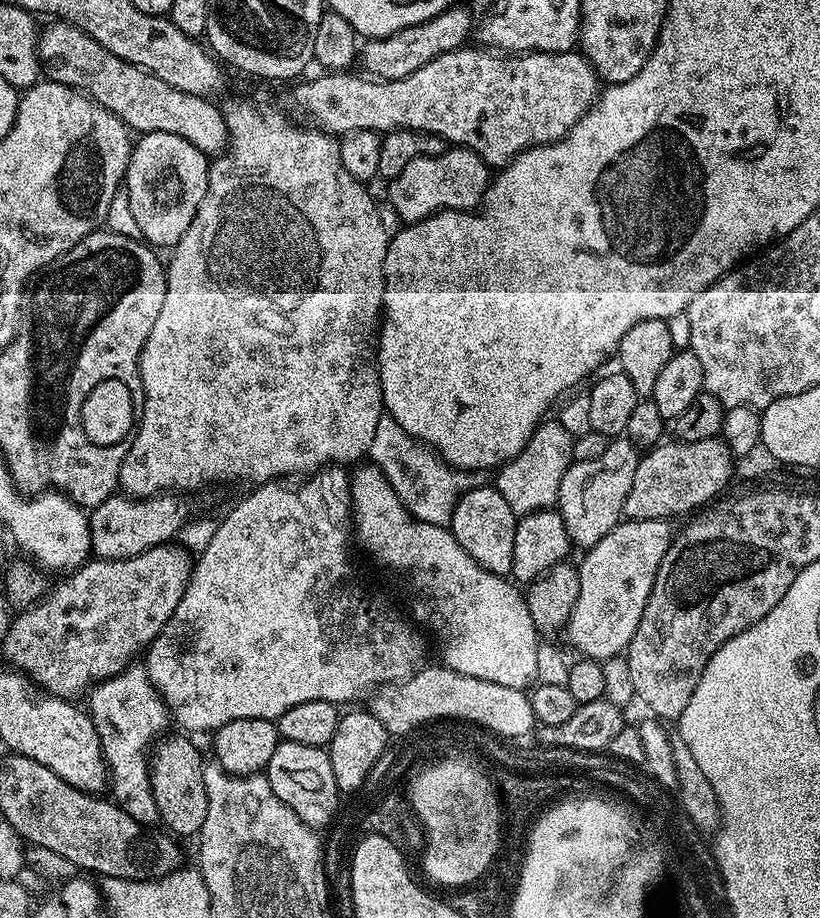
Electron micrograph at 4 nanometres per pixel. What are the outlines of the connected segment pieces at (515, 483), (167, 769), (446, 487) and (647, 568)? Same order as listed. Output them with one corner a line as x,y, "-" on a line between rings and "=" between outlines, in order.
558,418
545,419
536,428
521,454
497,471
494,486
518,518
551,509
559,501
561,478
573,461
574,444
574,437
=
165,735
157,739
150,752
148,773
150,786
154,790
154,802
158,802
160,824
173,837
195,837
199,833
202,822
206,822
206,782
204,781
205,757
200,757
196,749
195,739
187,735
=
387,414
380,417
374,429
374,442
370,442
368,456
386,482
390,482
394,494
398,494
410,515
434,526
451,525
456,503
474,487
473,473
447,464
433,448
406,434
406,430
=
621,519
606,538
602,538
594,547
583,553
584,561
579,561
580,570
580,604
646,604
650,598
650,590
656,581
662,560
666,558
668,547
674,539
672,520
629,520

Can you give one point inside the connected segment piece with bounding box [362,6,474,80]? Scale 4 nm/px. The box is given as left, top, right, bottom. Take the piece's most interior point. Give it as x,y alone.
390,58

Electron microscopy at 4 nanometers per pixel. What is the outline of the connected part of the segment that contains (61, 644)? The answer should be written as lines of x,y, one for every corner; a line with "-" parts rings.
169,542
166,544
159,544
150,550
146,550
142,554
138,554
134,558
126,558
125,560
102,560
99,558
89,559
75,572
71,573
60,585
53,587
39,602
25,607
24,612
13,615
12,624
8,628
6,634
6,642
2,646
4,656
9,660
13,669
19,670
32,681
33,684
39,686
47,695
56,696
60,700
75,701
76,696
83,697
93,686
101,684
103,680
108,680
112,676
117,676
125,668
133,663
132,660
136,655
143,653
148,645
161,635
168,627
168,621
172,619
172,615
176,613
178,602
182,602
184,591
188,585
188,580
192,576
194,567
194,560
187,551
181,550
175,543

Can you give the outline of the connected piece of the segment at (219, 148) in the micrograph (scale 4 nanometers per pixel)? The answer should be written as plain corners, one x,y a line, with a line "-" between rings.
53,19
39,29
40,63
47,79
57,80
84,92
91,100
110,110
129,130
136,134
161,132
178,134
186,138
190,146
202,150
204,155
215,158
228,146
228,127
223,111
212,105
211,99
203,96
191,96
170,82
162,82
153,72
134,66
118,54
110,54
90,34
78,30
64,20

